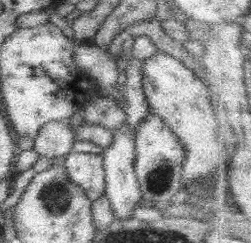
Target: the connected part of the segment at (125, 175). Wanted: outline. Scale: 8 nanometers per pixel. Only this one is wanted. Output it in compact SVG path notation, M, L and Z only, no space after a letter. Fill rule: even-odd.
M122 124L113 131L111 144L101 153L105 171L105 196L111 203L115 219L127 220L134 218L133 209L143 203L143 197L137 180L135 164L135 141L130 126Z

